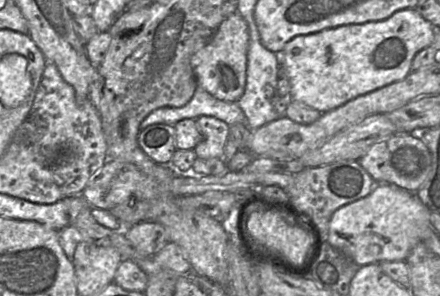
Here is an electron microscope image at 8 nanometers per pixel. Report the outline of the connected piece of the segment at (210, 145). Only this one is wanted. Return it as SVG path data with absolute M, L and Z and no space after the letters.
M200 116L195 121L202 135L201 142L193 149L196 157L201 159L223 158L230 126L211 116Z

